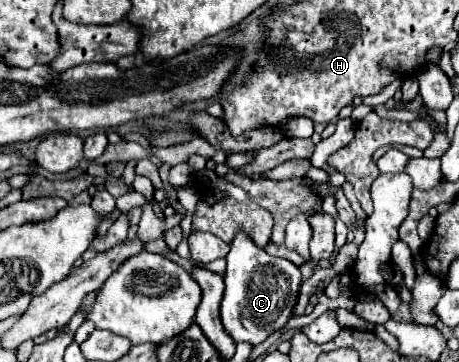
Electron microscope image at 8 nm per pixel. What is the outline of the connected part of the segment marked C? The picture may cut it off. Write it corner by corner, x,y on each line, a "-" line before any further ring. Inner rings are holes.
239,232
231,242
223,280
225,292
219,306
219,316
225,332
233,338
235,344
247,342
251,346
257,346
273,332
283,328
293,316
293,308
297,304
301,288
299,268
285,258
273,258
265,254
251,240
247,240
243,232

